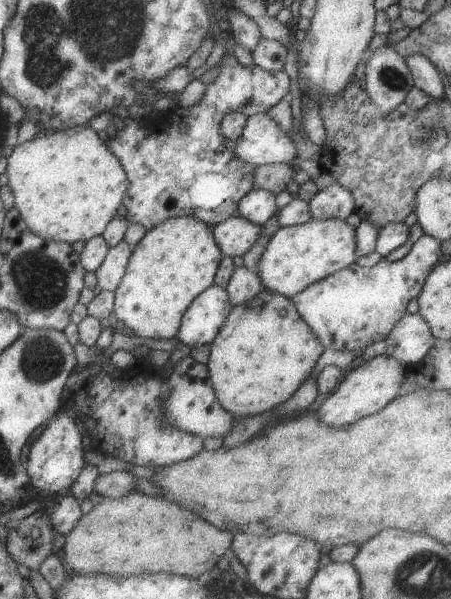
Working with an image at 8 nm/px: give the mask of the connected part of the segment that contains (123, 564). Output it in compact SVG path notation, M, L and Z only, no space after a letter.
M130 491L120 498L104 498L93 505L90 511L82 515L74 528L65 536L62 551L65 552L62 564L69 572L78 574L122 575L150 574L150 572L168 572L180 574L191 579L202 578L216 564L218 558L225 556L232 542L231 532L220 532L196 514L180 508L178 504L168 502L164 496L145 495L138 491Z

